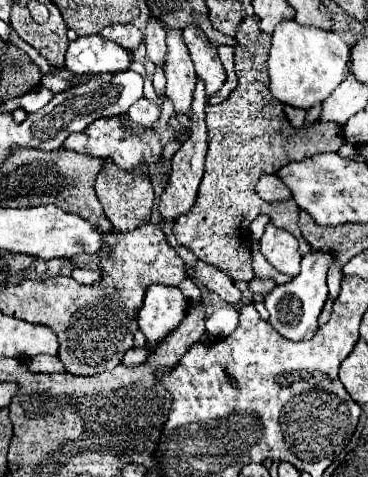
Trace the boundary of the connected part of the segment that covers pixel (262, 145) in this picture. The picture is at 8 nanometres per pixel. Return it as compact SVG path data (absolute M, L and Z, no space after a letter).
M256 16L246 18L236 32L236 52L234 68L238 74L236 90L220 104L206 108L208 126L208 154L206 172L198 188L198 198L194 208L174 220L174 234L178 244L188 246L202 262L216 264L230 278L240 278L250 282L252 274L252 254L248 242L250 222L266 214L271 222L296 236L302 256L312 251L298 228L300 208L293 199L282 202L264 202L256 196L256 182L264 172L278 172L292 160L304 160L320 152L338 152L344 144L344 126L316 120L310 126L292 128L290 120L282 110L282 102L276 100L268 88L268 52L270 34L260 32Z

